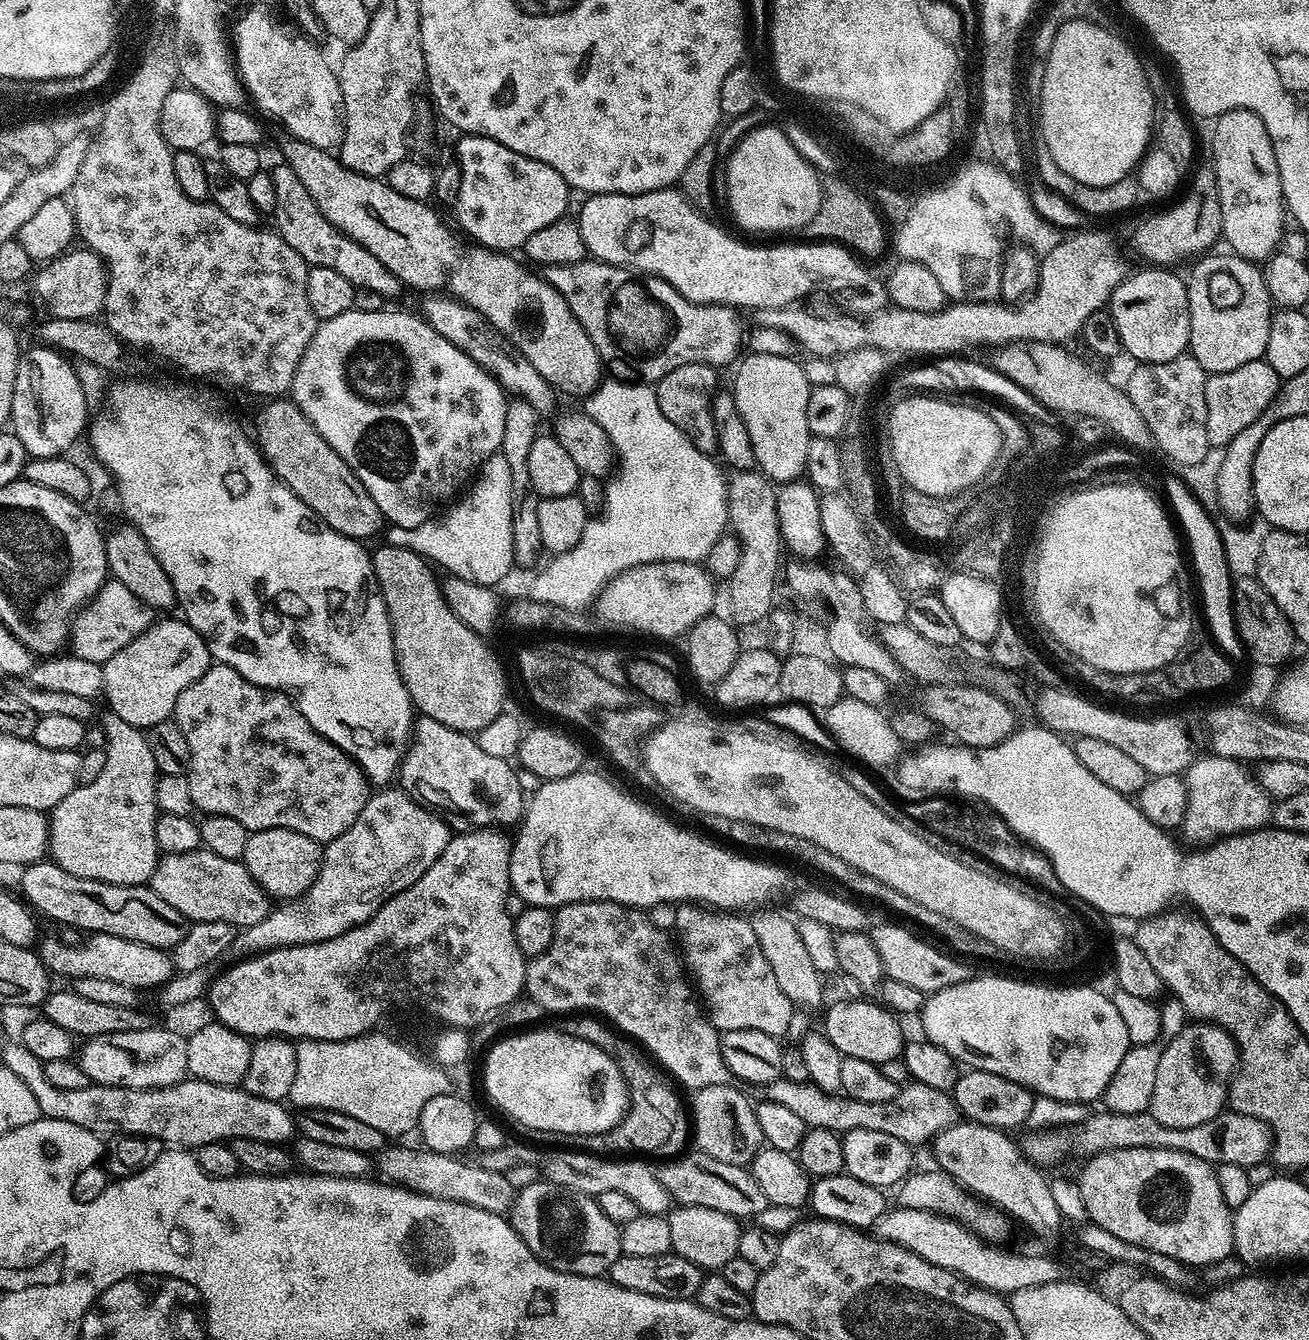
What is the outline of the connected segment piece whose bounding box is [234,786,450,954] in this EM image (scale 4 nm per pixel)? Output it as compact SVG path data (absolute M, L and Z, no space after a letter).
M399 786L373 791L354 826L323 845L320 869L304 895L273 907L262 922L237 931L235 951L255 954L290 944L317 944L364 924L390 897L418 882L446 850L450 831L436 816Z

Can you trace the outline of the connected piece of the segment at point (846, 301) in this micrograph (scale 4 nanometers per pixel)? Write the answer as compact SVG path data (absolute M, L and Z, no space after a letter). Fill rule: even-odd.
M675 187L663 188L637 196L626 194L589 195L580 208L578 223L582 232L584 251L591 259L601 260L619 268L631 268L637 274L656 276L665 280L691 304L727 304L737 310L757 308L786 308L795 305L811 292L825 292L841 304L843 311L868 316L889 303L885 283L872 272L867 272L861 261L849 249L831 242L790 242L773 248L759 248L743 244L728 232L723 232L705 213L693 208L683 192Z

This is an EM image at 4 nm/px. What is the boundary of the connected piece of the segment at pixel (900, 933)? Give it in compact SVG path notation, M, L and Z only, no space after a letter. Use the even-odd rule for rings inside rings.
M880 924L876 929L873 927L870 932L874 946L884 963L887 979L906 982L906 986L914 986L914 990L922 990L926 994L961 984L964 980L969 979L970 971L968 972L967 966L964 965L967 963L963 959L957 958L947 951L939 952L934 945L919 940L911 932L911 930L913 931L911 927L900 924Z

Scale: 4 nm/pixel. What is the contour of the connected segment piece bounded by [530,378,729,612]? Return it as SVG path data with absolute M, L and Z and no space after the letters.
M608 378L592 389L586 403L588 416L608 435L614 453L614 475L603 485L603 501L598 508L600 516L588 519L574 550L549 559L552 561L533 578L530 592L531 599L538 602L550 602L550 606L579 612L595 605L605 586L626 570L663 560L703 561L729 527L728 485L726 476L720 473L721 465L709 453L698 450L698 446L662 414L655 387Z

